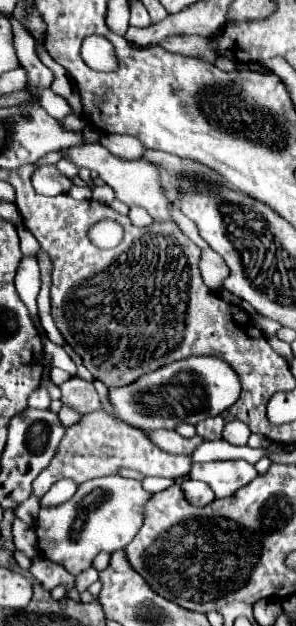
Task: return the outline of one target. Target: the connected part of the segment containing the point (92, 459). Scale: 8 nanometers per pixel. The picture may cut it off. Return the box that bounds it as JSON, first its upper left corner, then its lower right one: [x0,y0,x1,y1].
[33,410,191,496]

